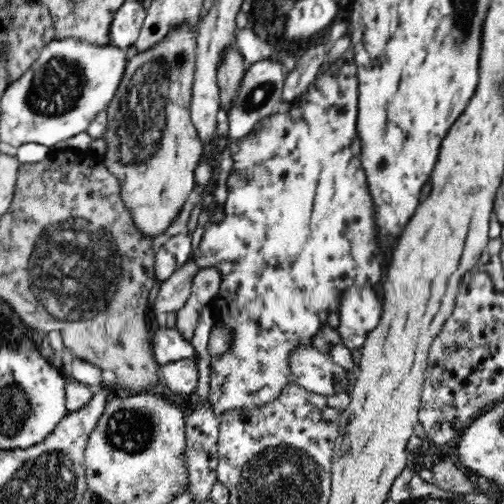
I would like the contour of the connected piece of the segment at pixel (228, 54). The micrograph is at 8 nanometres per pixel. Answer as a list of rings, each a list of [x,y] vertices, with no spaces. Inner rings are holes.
[[[230,45],[222,49],[216,69],[216,82],[220,91],[222,108],[225,111],[228,110],[230,101],[236,96],[239,78],[242,78],[246,64],[245,58],[238,49]]]

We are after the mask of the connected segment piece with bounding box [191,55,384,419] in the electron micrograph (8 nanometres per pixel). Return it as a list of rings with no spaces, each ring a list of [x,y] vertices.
[[[345,55],[323,64],[319,73],[308,83],[307,89],[299,97],[298,104],[290,103],[290,110],[285,114],[273,113],[264,116],[251,132],[232,140],[227,138],[228,156],[232,160],[232,171],[228,174],[226,186],[227,198],[222,204],[225,208],[225,217],[219,224],[202,222],[196,235],[195,245],[191,258],[197,266],[202,268],[215,268],[220,271],[222,280],[219,291],[214,298],[204,306],[205,313],[214,319],[214,324],[222,324],[229,332],[230,344],[228,349],[220,356],[211,356],[209,371],[210,383],[207,394],[207,404],[210,405],[213,415],[220,419],[226,412],[232,410],[254,410],[272,404],[288,384],[295,384],[292,371],[292,352],[296,348],[314,346],[314,338],[322,336],[322,328],[328,326],[330,314],[340,310],[340,300],[344,290],[349,287],[363,287],[373,285],[380,281],[384,256],[376,245],[376,227],[373,224],[373,206],[368,190],[366,174],[360,165],[360,141],[356,135],[356,118],[358,118],[358,81],[357,66],[354,61],[345,59]]]

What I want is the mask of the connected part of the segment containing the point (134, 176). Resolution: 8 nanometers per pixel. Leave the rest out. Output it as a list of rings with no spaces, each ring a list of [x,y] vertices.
[[[196,28],[174,29],[166,40],[156,48],[136,54],[126,63],[126,68],[112,100],[108,101],[104,153],[101,156],[104,167],[120,185],[120,198],[127,208],[136,231],[152,241],[155,248],[166,239],[167,231],[188,202],[191,192],[196,189],[196,172],[203,154],[203,141],[191,119],[193,74],[195,67]]]

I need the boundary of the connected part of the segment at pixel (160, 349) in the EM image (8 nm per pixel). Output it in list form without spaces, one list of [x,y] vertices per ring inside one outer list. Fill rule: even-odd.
[[[158,327],[151,343],[154,356],[162,366],[184,357],[192,357],[195,352],[191,342],[176,329]]]

